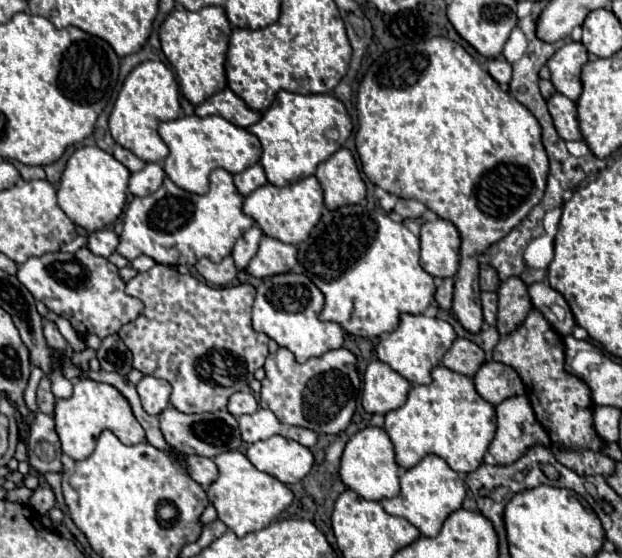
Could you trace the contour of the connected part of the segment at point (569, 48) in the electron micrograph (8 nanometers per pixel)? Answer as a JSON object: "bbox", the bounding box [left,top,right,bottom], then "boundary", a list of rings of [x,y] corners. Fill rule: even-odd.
{"bbox":[550,43,588,101],"boundary":[[[566,43],[562,45],[550,59],[550,81],[558,93],[566,95],[568,99],[576,101],[582,93],[580,83],[580,69],[588,61],[588,51],[582,43]]]}

